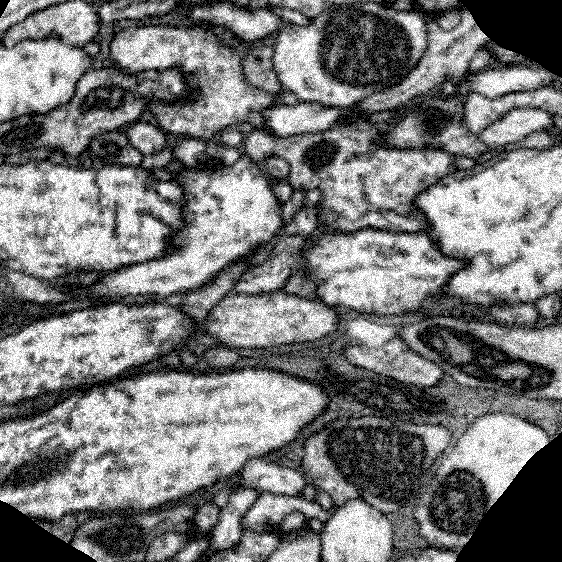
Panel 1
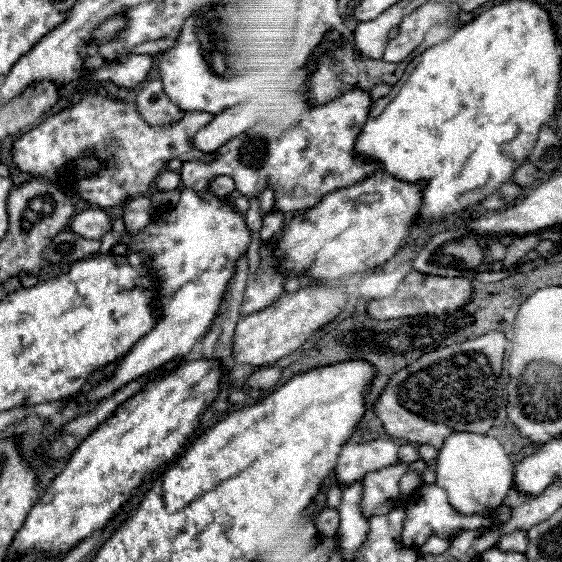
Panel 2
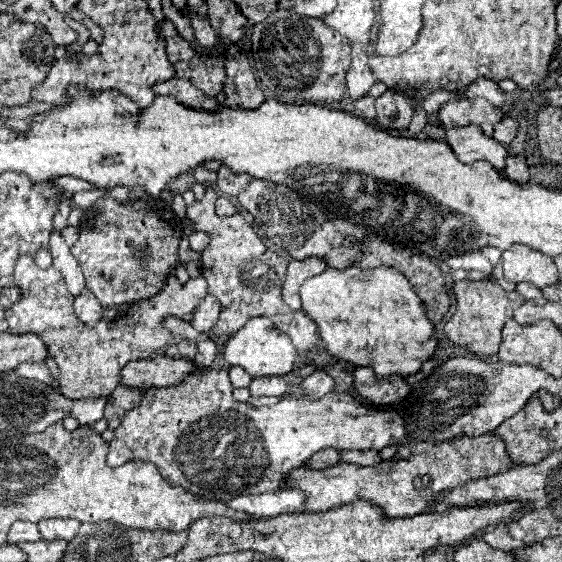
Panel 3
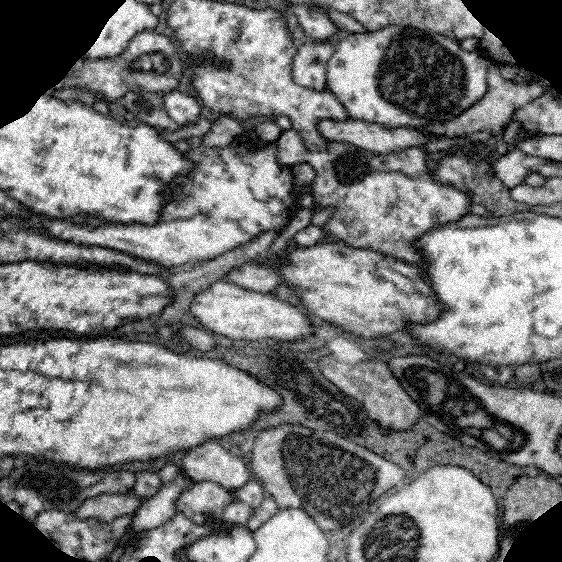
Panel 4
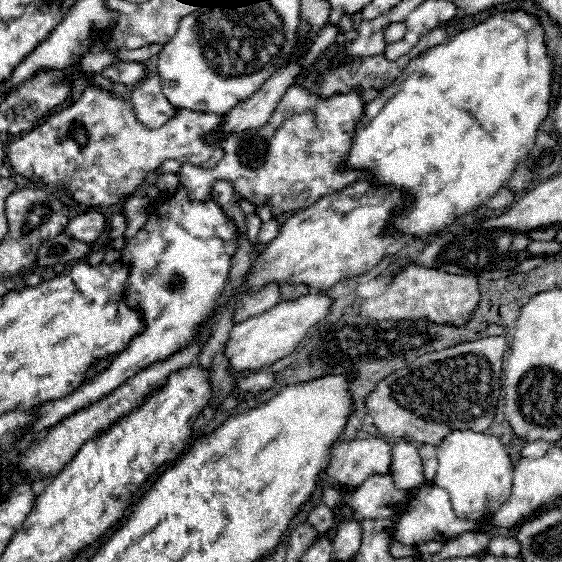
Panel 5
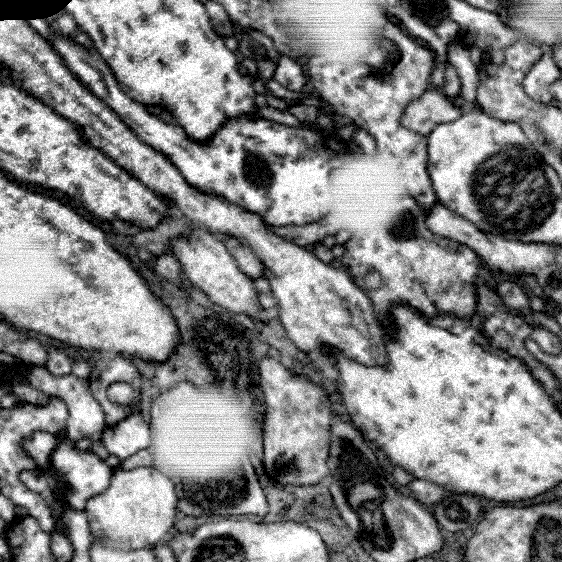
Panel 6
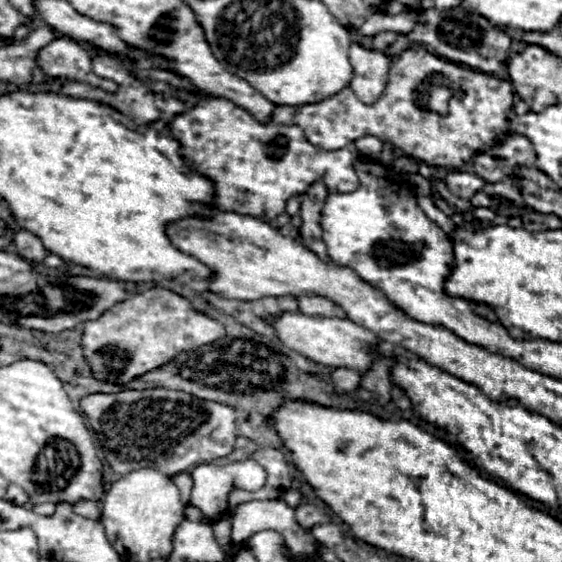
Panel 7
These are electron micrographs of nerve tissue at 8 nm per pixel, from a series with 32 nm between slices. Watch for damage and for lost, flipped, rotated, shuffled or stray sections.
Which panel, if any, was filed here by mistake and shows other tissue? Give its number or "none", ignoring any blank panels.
3

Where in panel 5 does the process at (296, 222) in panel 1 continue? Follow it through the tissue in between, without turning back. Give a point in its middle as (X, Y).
(270, 230)

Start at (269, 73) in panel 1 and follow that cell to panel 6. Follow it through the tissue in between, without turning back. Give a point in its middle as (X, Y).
(433, 107)

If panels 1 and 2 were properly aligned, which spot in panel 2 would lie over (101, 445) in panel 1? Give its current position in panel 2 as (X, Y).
(204, 512)

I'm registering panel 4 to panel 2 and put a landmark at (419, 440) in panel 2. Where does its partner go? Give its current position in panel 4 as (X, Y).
(271, 491)

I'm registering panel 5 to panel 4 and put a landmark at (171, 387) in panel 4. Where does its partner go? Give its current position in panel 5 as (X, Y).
(275, 434)

